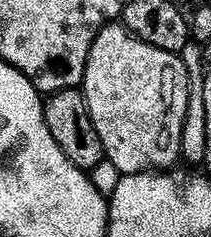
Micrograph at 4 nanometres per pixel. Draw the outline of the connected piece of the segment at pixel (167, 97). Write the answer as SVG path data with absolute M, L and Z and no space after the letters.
M110 23L103 26L95 35L91 43L91 51L87 55L85 74L79 86L82 95L87 103L87 115L91 115L91 123L95 123L95 131L99 134L99 143L103 143L105 159L115 165L121 175L130 173L148 173L150 171L165 171L178 164L181 156L180 133L184 123L184 115L187 111L188 101L188 75L180 56L171 51L163 51L163 47L151 47L151 43L143 43L136 35L129 32L120 23Z

